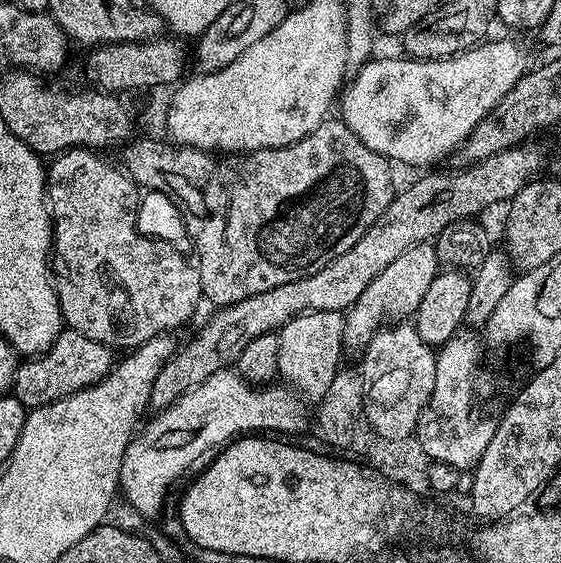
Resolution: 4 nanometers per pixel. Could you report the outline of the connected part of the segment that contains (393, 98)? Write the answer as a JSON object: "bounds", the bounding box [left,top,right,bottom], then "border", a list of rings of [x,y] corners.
{"bounds":[340,39,531,169],"border":[[[498,39],[495,43],[483,41],[476,47],[469,47],[461,55],[451,55],[449,59],[379,59],[374,57],[364,64],[357,76],[345,84],[340,95],[342,122],[368,145],[376,154],[395,164],[407,163],[410,167],[430,169],[433,163],[441,161],[445,155],[453,156],[466,138],[480,125],[480,121],[499,103],[516,81],[531,70],[530,55],[522,47],[517,47],[510,39]]]}

